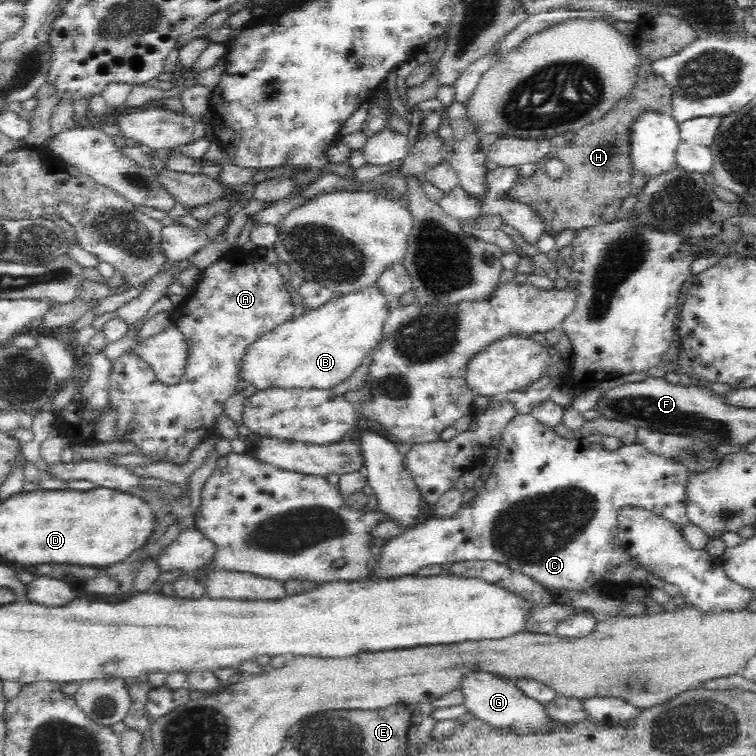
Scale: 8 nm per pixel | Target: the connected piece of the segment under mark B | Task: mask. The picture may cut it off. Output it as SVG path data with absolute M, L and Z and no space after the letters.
M377 284L370 285L358 292L348 292L341 297L332 298L323 306L309 309L296 315L293 320L280 324L272 332L260 336L248 349L240 364L240 378L257 389L278 388L315 388L332 389L332 386L344 382L383 338L383 326L388 317L388 300Z

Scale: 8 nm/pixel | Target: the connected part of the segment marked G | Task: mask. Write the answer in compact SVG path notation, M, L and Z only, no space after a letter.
M468 669L460 679L460 688L464 695L463 703L467 711L493 727L510 727L519 734L535 733L548 723L551 718L545 715L543 705L528 698L517 686L506 677L482 669Z

